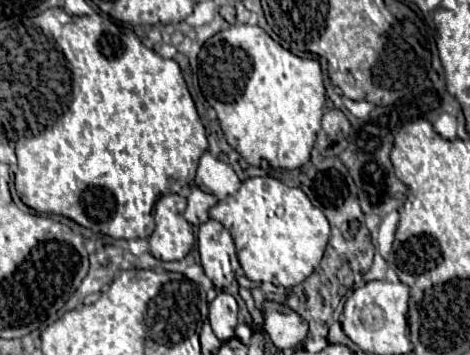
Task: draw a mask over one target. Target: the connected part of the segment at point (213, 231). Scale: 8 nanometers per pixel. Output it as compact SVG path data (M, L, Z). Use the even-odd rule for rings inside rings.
M209 219L199 227L197 247L201 255L201 267L211 283L217 289L231 287L235 279L235 267L231 265L231 261L235 261L235 243L231 233L219 221Z

